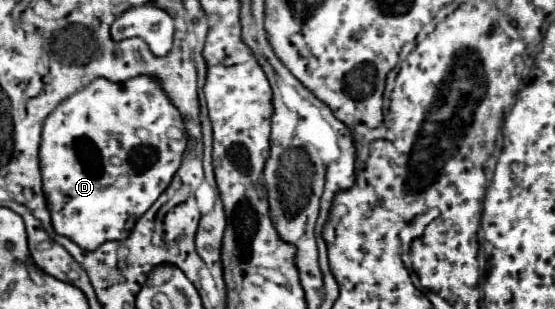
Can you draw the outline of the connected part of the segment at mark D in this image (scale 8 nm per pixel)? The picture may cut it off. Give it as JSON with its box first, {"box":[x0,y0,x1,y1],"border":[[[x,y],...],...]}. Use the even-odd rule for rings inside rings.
{"box":[40,75,186,251],"border":[[[147,75],[114,83],[106,77],[96,77],[84,89],[64,99],[42,125],[40,141],[40,173],[42,191],[48,201],[52,227],[58,235],[72,239],[86,251],[98,249],[104,241],[118,241],[130,235],[138,217],[142,217],[154,201],[166,191],[174,173],[182,163],[186,149],[186,129],[178,109],[170,103],[157,80]],[[166,139],[170,163],[166,163]],[[110,157],[120,157],[120,165],[110,163]],[[126,175],[130,179],[126,189],[116,187],[116,179]],[[126,223],[126,231],[124,231]]]}

